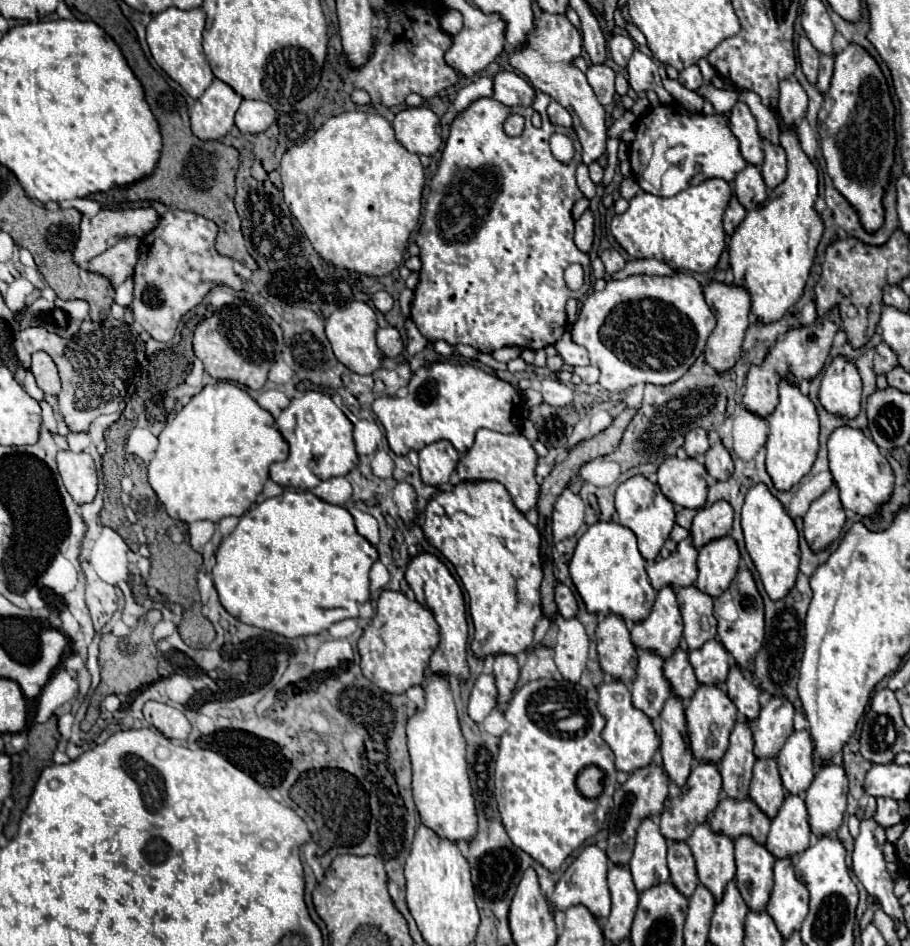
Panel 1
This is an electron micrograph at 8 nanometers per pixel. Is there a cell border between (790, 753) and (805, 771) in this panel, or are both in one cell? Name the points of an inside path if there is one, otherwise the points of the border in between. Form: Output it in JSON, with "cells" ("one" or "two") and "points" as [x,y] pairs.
{"cells":"one","points":[[804,771]]}

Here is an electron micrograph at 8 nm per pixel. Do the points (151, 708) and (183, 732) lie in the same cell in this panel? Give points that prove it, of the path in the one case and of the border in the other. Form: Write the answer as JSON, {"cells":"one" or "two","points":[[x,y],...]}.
{"cells":"one","points":[[167,721]]}

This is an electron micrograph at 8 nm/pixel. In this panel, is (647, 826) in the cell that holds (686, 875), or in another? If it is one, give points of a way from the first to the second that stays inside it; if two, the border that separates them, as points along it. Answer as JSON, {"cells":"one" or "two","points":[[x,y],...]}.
{"cells":"two","points":[[668,841],[667,864],[670,872],[670,883]]}

